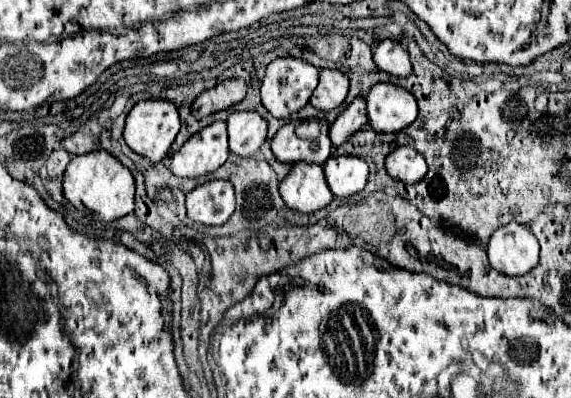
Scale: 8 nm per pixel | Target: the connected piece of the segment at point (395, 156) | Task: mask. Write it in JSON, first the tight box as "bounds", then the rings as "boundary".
{"bounds":[385,146,427,184],"boundary":[[[413,146],[395,148],[385,158],[385,168],[391,178],[401,180],[405,184],[415,184],[427,174],[427,162]]]}

